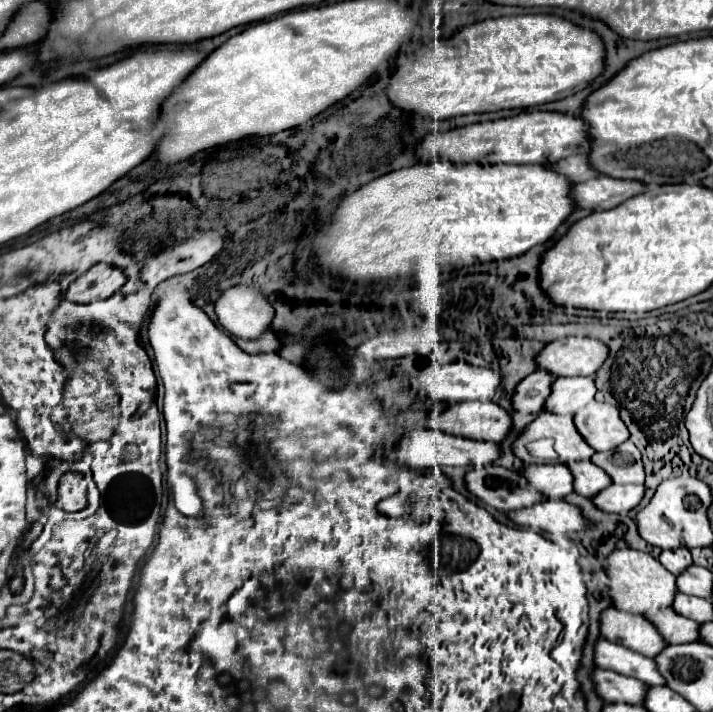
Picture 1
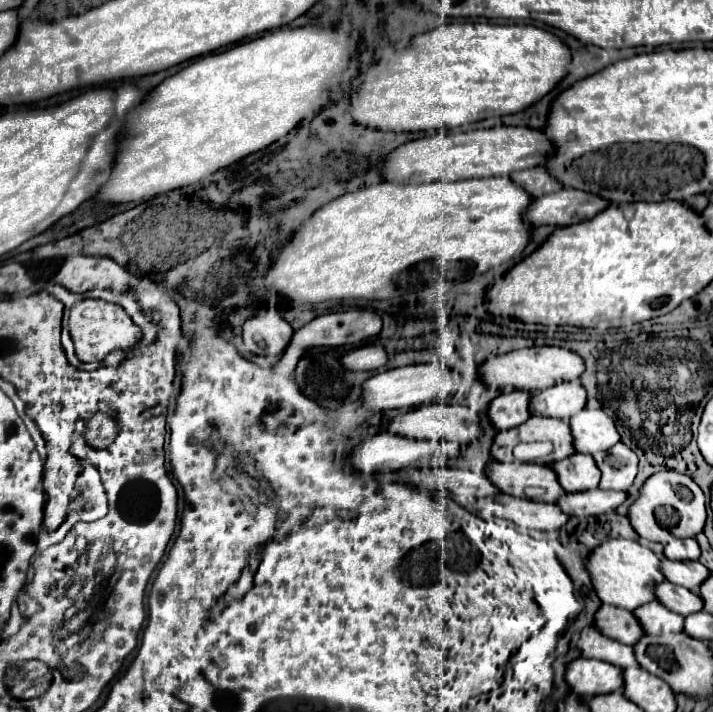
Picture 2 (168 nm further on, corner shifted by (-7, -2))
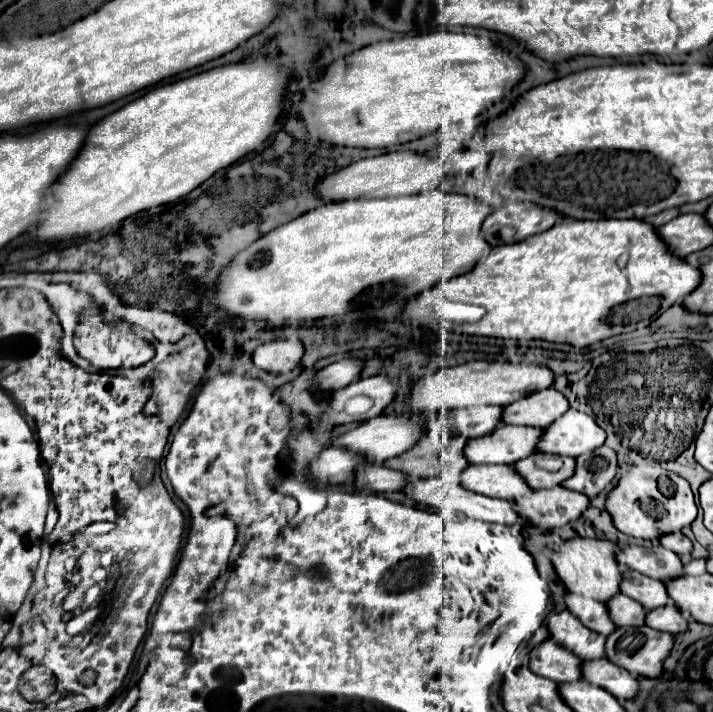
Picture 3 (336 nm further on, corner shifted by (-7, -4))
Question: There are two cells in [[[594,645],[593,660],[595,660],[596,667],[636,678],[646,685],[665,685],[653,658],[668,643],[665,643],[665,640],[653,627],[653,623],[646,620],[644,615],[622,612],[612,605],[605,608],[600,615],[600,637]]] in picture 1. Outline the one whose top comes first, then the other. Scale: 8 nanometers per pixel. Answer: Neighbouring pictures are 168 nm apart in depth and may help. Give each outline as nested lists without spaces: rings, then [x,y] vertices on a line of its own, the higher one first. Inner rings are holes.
[[[612,605],[601,611],[600,637],[651,659],[668,645],[644,615],[622,612]]]
[[[599,637],[594,645],[593,660],[596,667],[636,678],[646,685],[665,685],[653,659],[610,642],[605,637]]]

